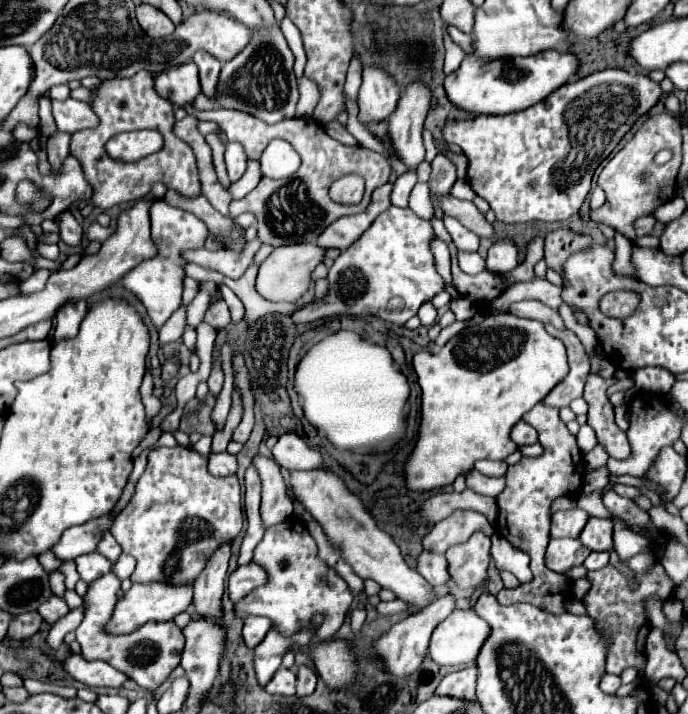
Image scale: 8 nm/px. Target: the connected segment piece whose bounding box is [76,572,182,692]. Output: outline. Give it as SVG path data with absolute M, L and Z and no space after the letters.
M110 572L88 586L86 610L82 624L76 628L76 640L80 642L80 656L84 660L102 660L114 666L116 670L124 672L130 680L134 680L140 688L146 688L154 692L160 684L168 680L172 670L180 664L182 654L182 630L170 620L170 622L148 622L140 626L136 632L112 636L102 632L106 620L112 616L116 602L117 592L120 590L120 580Z

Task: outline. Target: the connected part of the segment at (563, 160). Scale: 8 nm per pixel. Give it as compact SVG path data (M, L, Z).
M606 68L606 70L600 70L600 72L592 72L576 82L568 82L564 86L560 86L558 90L554 90L552 94L548 94L546 100L526 108L526 110L520 110L520 112L514 112L514 114L504 114L504 116L476 116L472 120L464 120L464 122L452 122L444 128L444 140L450 142L450 144L458 144L464 152L464 156L468 158L468 182L472 186L472 190L482 196L490 208L496 212L496 220L500 222L530 222L530 220L542 220L542 222L562 222L562 220L568 220L570 216L574 216L584 198L588 196L590 192L590 180L592 180L592 174L594 170L598 168L598 164L608 158L608 154L618 146L618 142L622 140L622 136L632 128L632 124L644 116L658 100L662 98L662 88L660 84L656 84L654 80L650 80L650 76L646 74L628 74L626 70L620 70L620 68Z

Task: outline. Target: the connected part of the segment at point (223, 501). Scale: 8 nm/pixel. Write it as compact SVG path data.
M156 448L148 454L148 466L136 484L136 494L110 528L122 552L136 558L132 582L192 586L212 554L240 534L238 478L236 474L214 478L208 474L206 464L204 456L186 448Z

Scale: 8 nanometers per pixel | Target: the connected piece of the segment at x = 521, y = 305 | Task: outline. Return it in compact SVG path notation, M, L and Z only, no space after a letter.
M535 300L520 301L510 306L510 312L521 318L535 319L543 324L550 323L558 329L564 329L564 322L557 310L551 309Z

